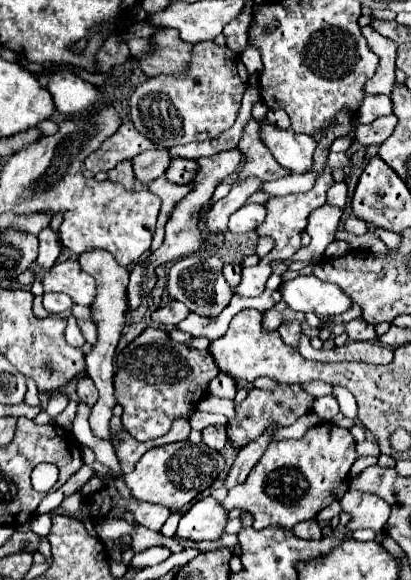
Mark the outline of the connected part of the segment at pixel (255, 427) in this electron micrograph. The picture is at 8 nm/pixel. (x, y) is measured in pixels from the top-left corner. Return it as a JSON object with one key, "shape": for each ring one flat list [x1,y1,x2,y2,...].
{"shape":[[278,384,276,390,252,388,242,404,236,404,236,418,228,424,228,442,234,448,244,448,248,442,254,442,270,426,290,426,302,414,312,410,314,398,306,394,298,384]]}

